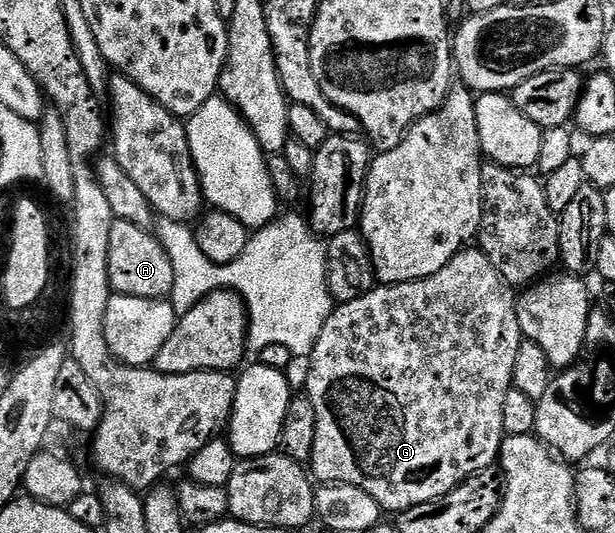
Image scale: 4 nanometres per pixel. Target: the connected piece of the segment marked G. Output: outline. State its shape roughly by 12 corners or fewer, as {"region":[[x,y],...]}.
{"region":[[481,249],[334,307],[383,396],[315,428],[316,483],[384,511],[496,465],[525,339]]}

